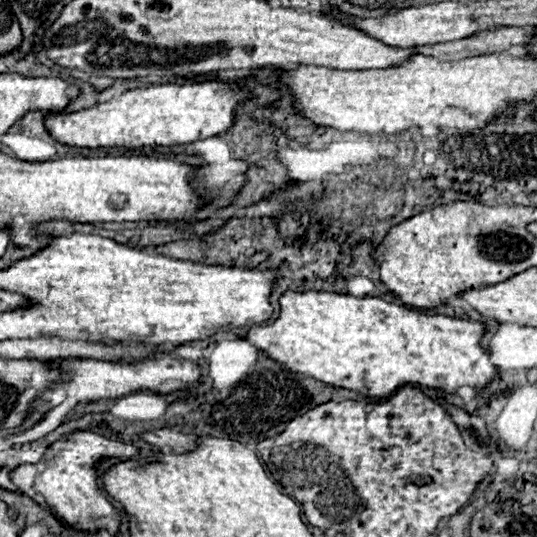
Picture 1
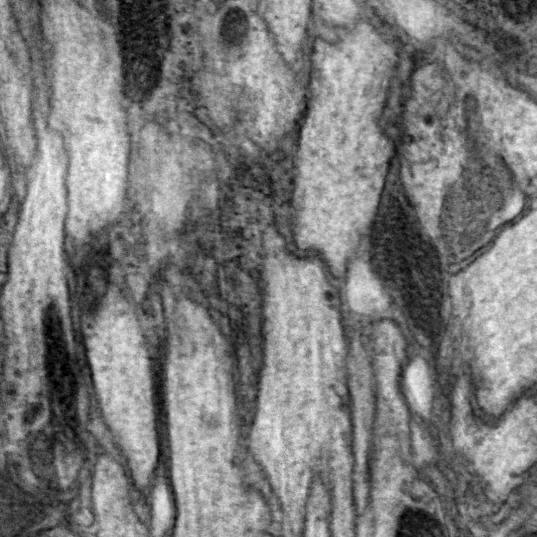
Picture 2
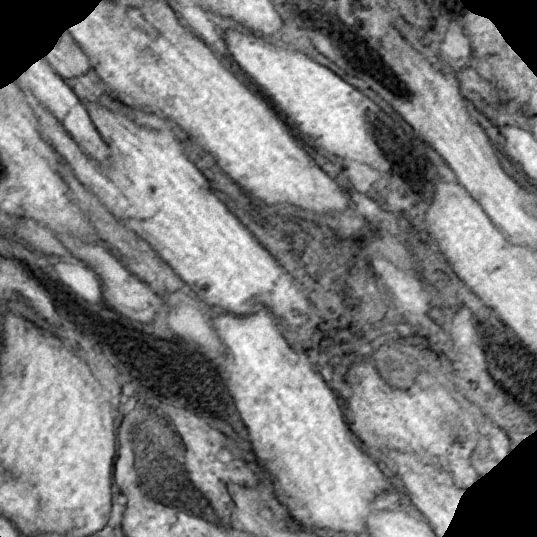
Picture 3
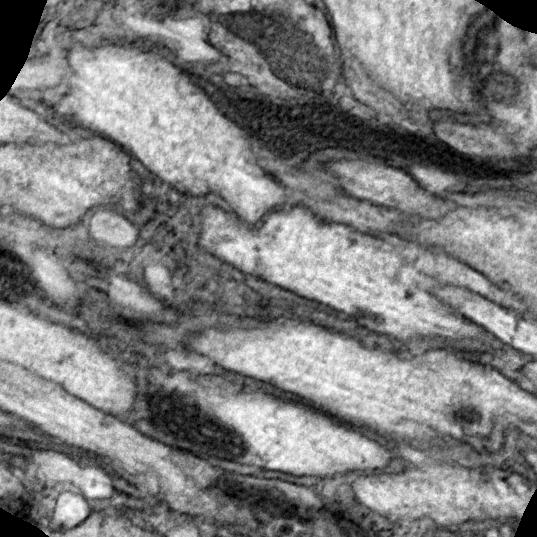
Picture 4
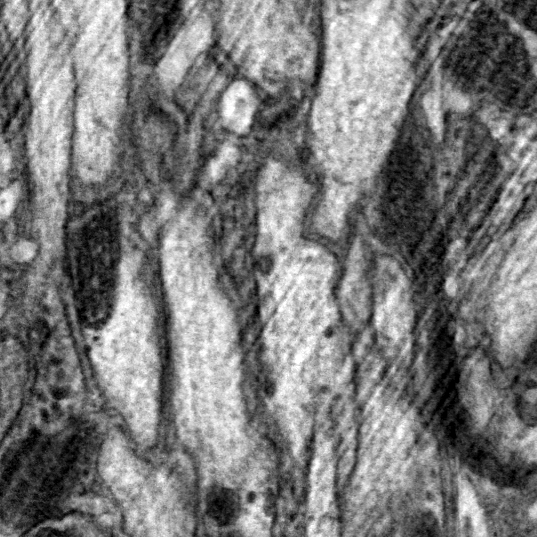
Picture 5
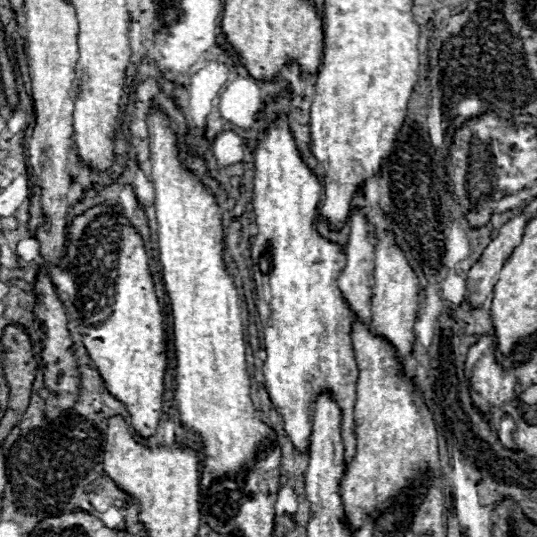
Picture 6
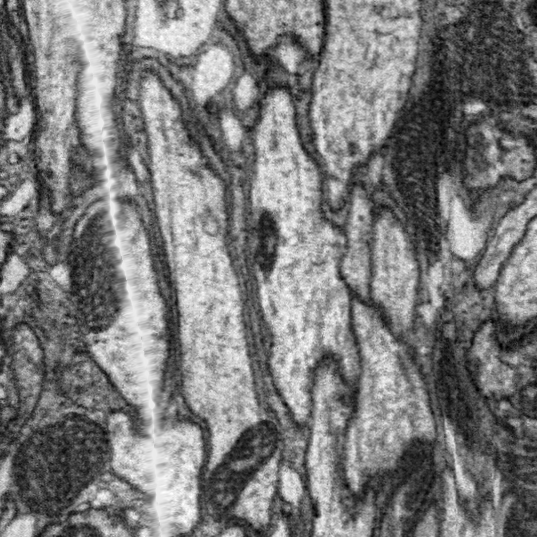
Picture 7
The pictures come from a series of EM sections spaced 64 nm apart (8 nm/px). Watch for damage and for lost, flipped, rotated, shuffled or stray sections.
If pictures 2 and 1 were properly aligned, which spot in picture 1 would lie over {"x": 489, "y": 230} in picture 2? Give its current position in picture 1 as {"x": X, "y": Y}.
{"x": 294, "y": 491}

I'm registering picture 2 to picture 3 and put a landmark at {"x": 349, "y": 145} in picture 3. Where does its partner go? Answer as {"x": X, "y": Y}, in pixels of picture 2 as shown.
{"x": 127, "y": 310}

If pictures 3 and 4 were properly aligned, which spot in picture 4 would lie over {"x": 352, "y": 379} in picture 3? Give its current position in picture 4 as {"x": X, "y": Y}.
{"x": 147, "y": 201}

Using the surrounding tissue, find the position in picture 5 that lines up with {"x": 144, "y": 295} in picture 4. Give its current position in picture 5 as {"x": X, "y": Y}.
{"x": 191, "y": 168}

